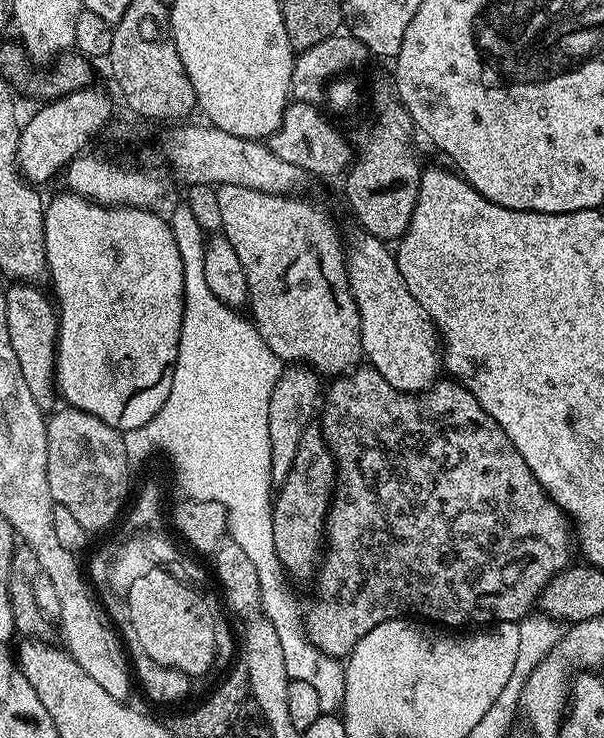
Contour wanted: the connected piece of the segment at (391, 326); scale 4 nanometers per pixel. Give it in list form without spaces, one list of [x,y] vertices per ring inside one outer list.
[[[356,230],[352,237],[347,237],[344,261],[360,315],[363,359],[378,370],[394,390],[419,394],[431,388],[442,372],[442,341],[436,324],[422,310],[414,294],[406,290],[393,249],[370,233]]]

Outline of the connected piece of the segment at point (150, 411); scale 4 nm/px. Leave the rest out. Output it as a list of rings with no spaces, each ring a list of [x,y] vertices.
[[[61,191],[61,196],[49,199],[44,206],[44,241],[46,242],[46,262],[48,263],[47,279],[52,280],[54,303],[60,317],[60,329],[56,339],[56,387],[63,403],[69,408],[77,408],[86,414],[94,414],[94,418],[102,418],[106,426],[117,428],[120,433],[146,426],[158,410],[166,402],[170,394],[170,386],[176,369],[180,331],[184,317],[184,283],[182,282],[182,258],[178,254],[178,246],[174,243],[172,225],[164,220],[152,208],[125,208],[98,204],[94,200],[76,192]]]

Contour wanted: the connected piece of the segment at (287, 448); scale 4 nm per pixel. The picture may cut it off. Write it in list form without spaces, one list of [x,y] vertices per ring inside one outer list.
[[[288,366],[281,371],[278,382],[270,394],[270,474],[273,485],[286,482],[286,474],[290,474],[290,466],[294,464],[294,453],[298,450],[298,441],[302,438],[302,430],[313,423],[322,400],[321,377],[307,366]]]

